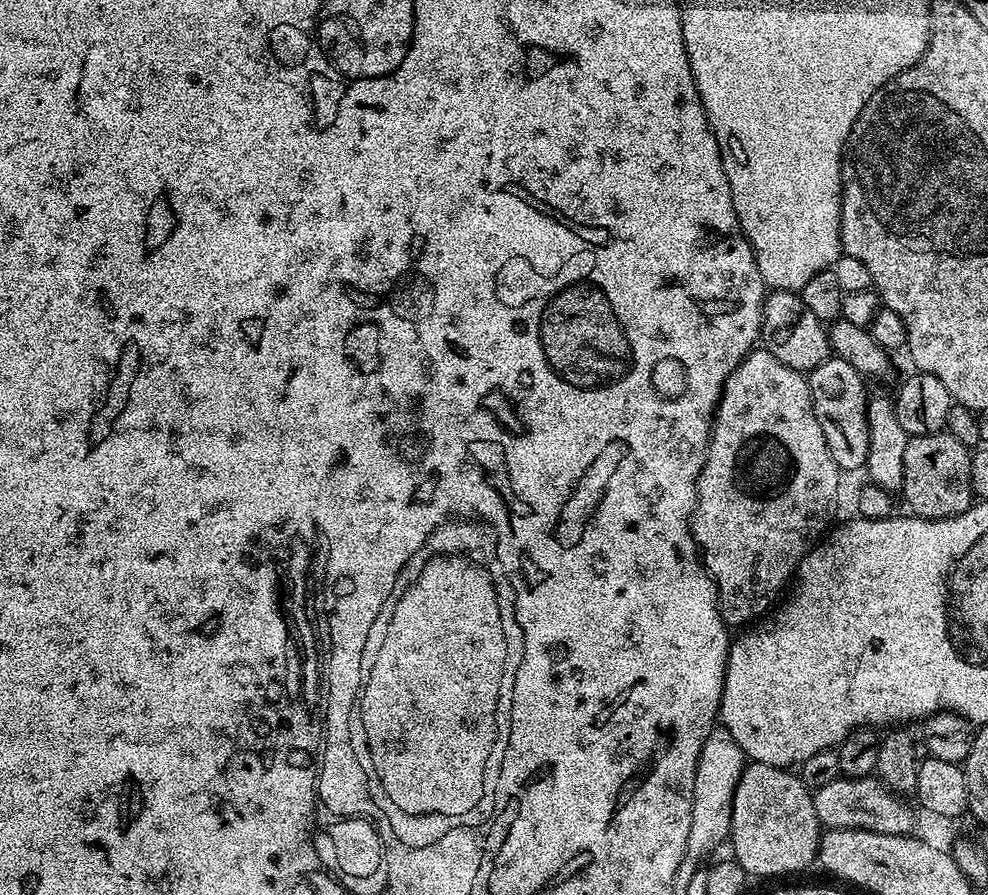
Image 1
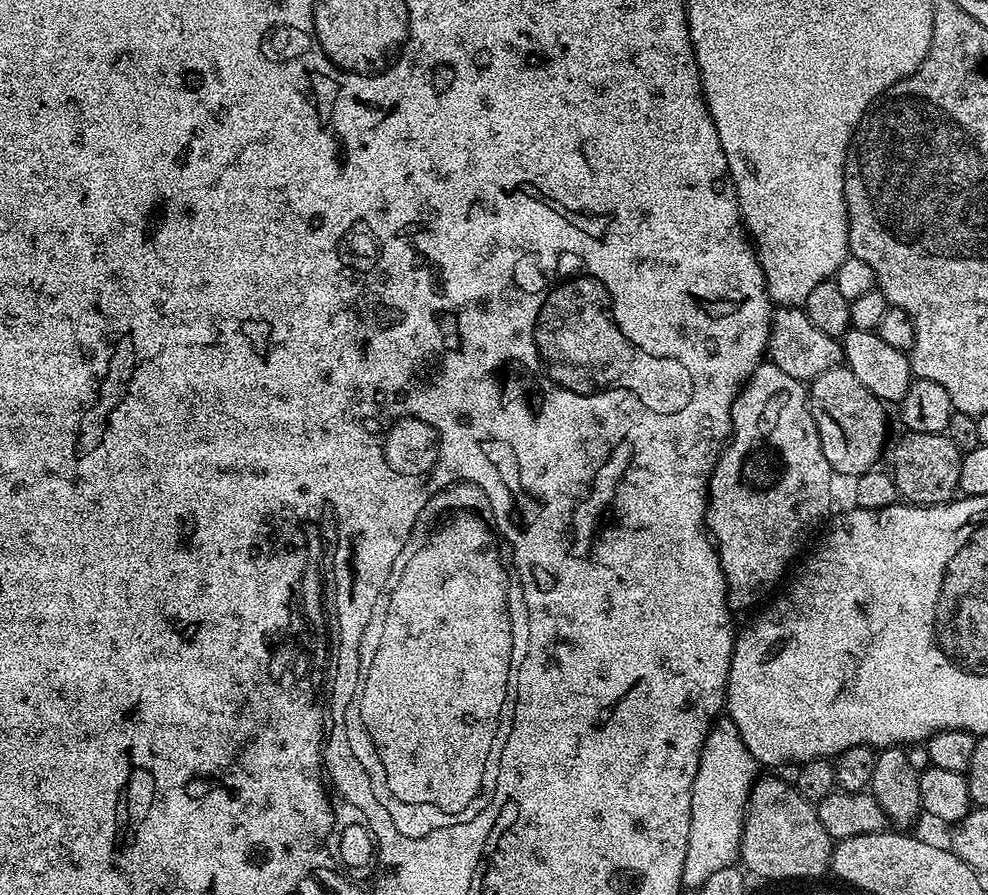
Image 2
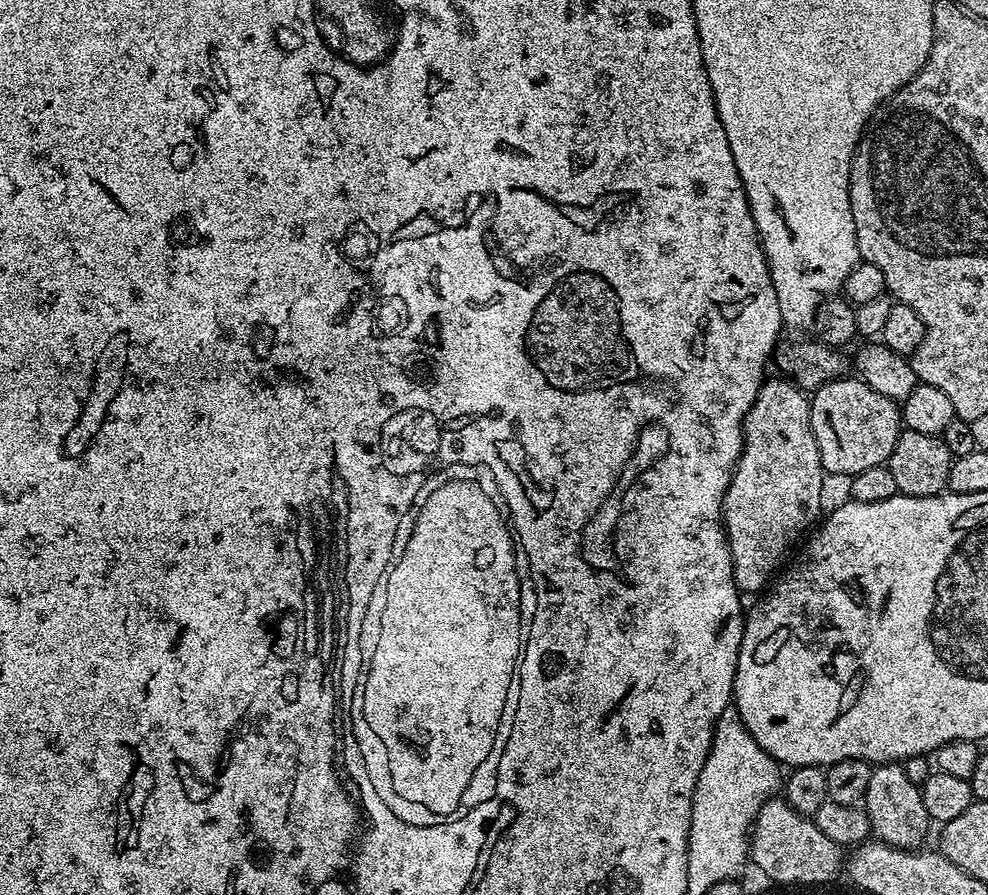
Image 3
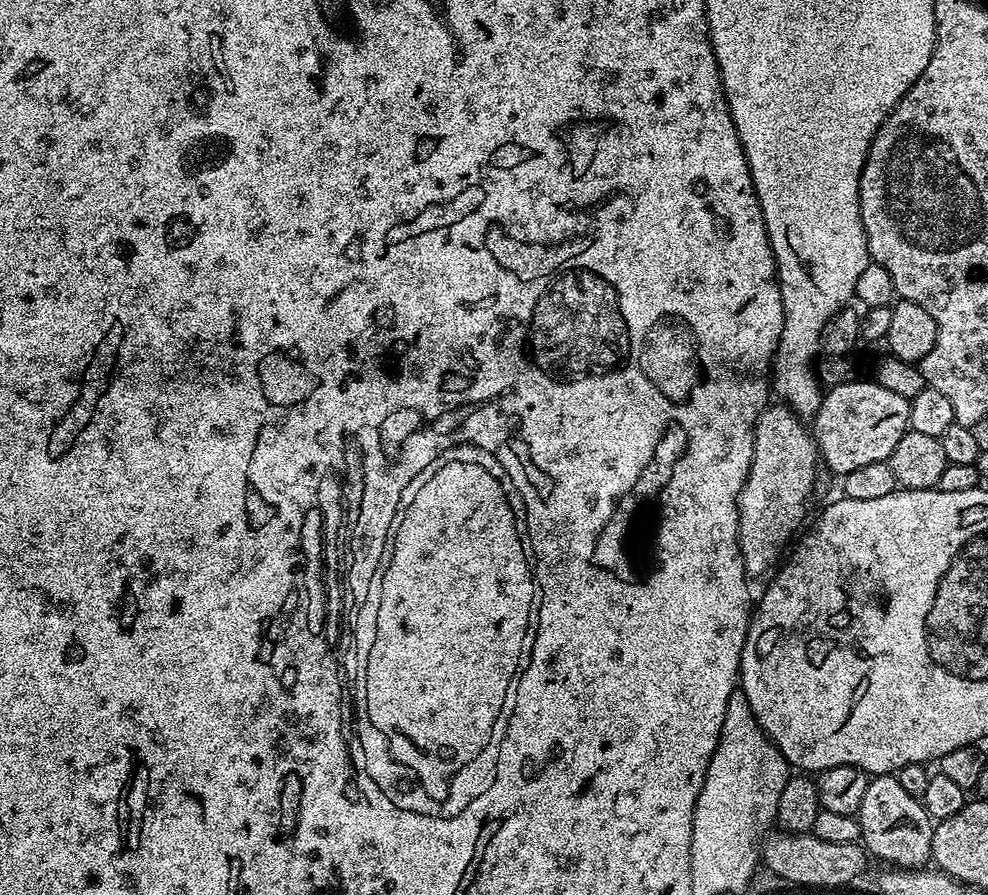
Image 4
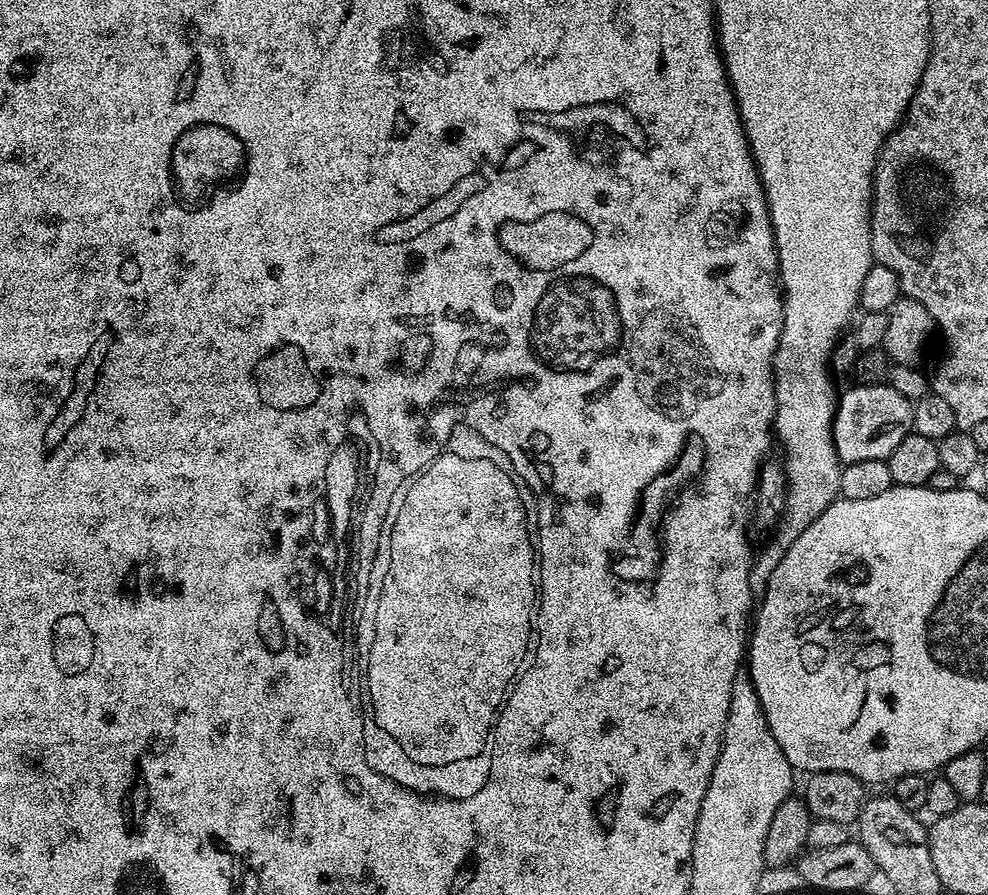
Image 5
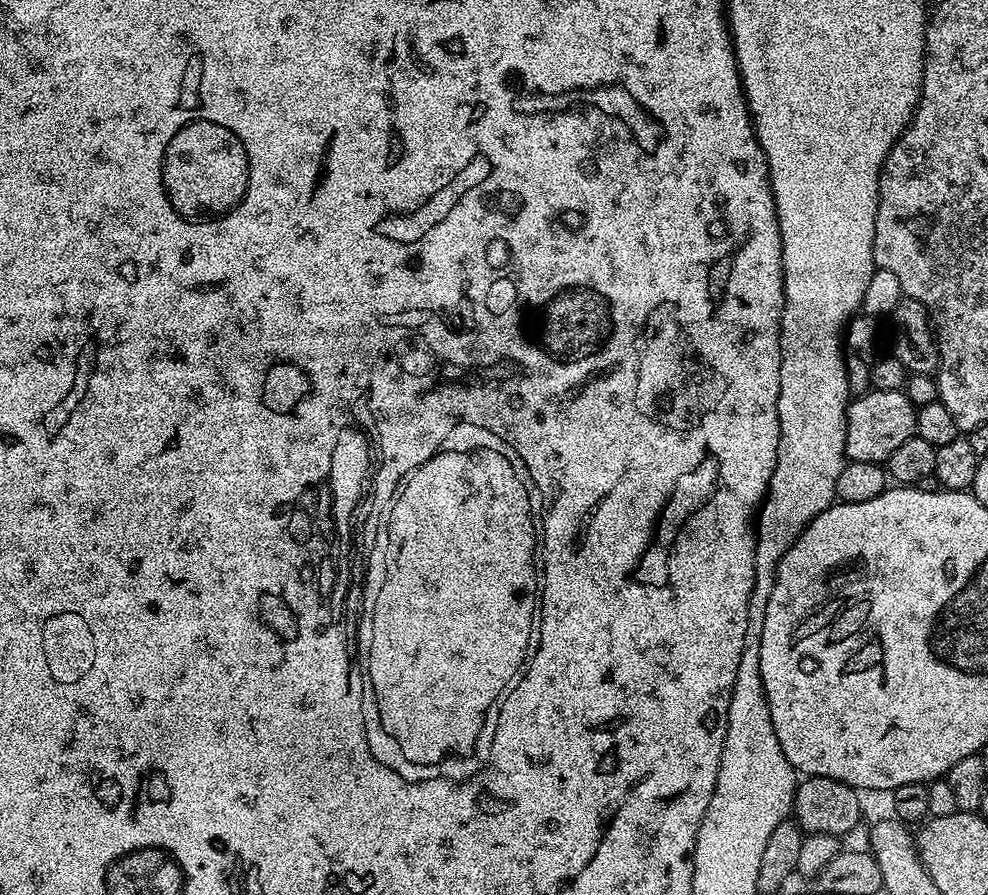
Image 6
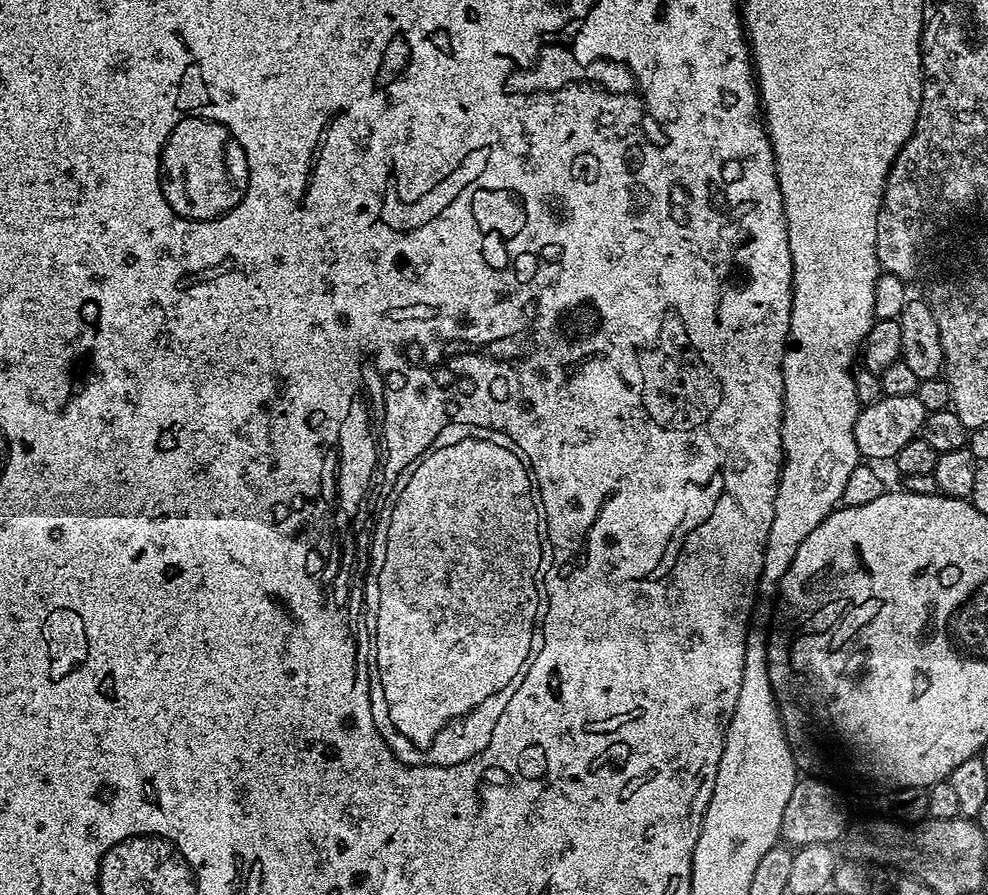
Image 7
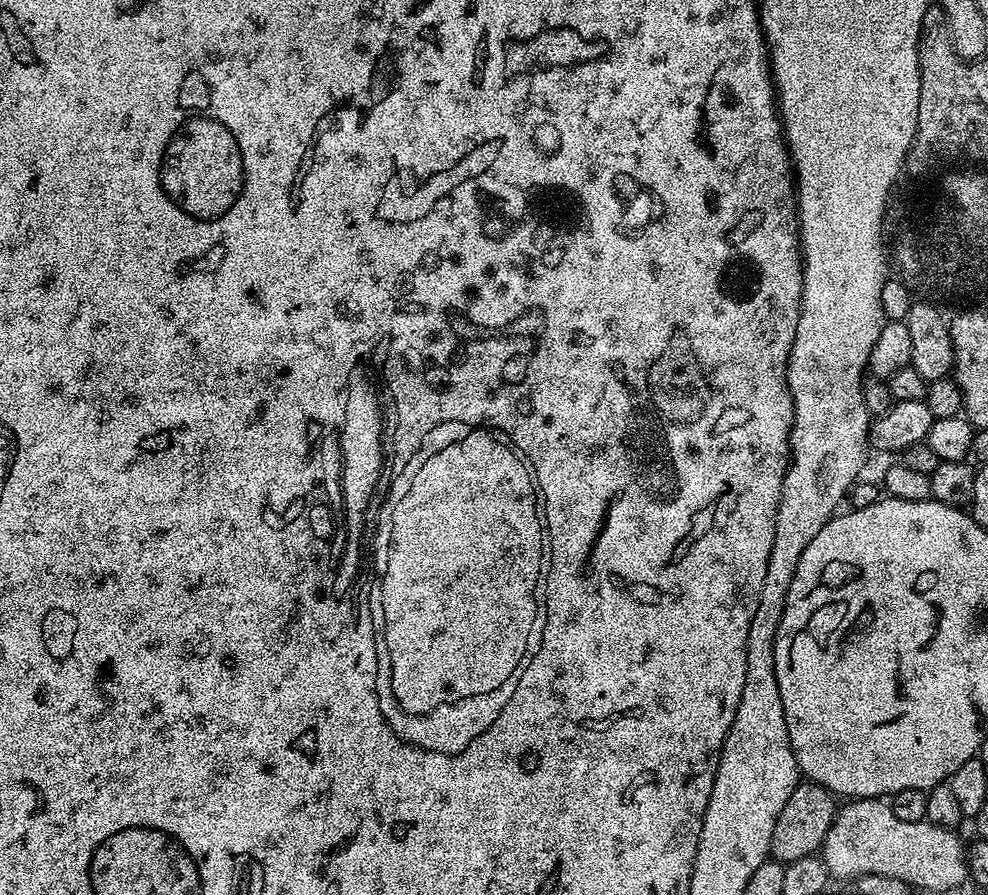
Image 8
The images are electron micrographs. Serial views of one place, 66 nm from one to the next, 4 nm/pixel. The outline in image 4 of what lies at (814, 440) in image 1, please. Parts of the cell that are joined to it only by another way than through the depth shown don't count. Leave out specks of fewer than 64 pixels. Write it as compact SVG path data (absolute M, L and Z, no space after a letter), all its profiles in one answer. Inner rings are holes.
M780 402L765 408L756 423L752 461L738 498L738 546L745 573L752 578L767 577L777 567L808 512L814 444L800 424L801 417Z

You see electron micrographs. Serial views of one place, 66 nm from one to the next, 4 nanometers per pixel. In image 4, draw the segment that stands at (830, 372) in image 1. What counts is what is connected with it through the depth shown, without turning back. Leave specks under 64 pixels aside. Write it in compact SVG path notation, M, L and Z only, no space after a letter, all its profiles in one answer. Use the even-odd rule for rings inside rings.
M872 378L831 385L821 395L820 410L814 417L814 444L819 459L821 456L828 463L829 470L837 472L840 478L870 463L887 461L890 454L894 454L894 446L898 446L902 434L910 430L908 402L908 398L886 390Z

